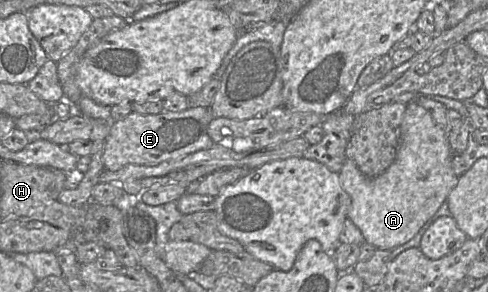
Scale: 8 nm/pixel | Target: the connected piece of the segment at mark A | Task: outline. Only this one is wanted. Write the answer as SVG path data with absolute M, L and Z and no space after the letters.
M414 101L408 103L400 126L400 143L396 158L384 173L376 178L368 178L352 160L344 161L339 178L342 188L351 199L348 219L360 229L365 241L376 249L392 250L407 243L435 215L457 185L459 178L453 172L452 157L447 130L438 125L425 108Z

